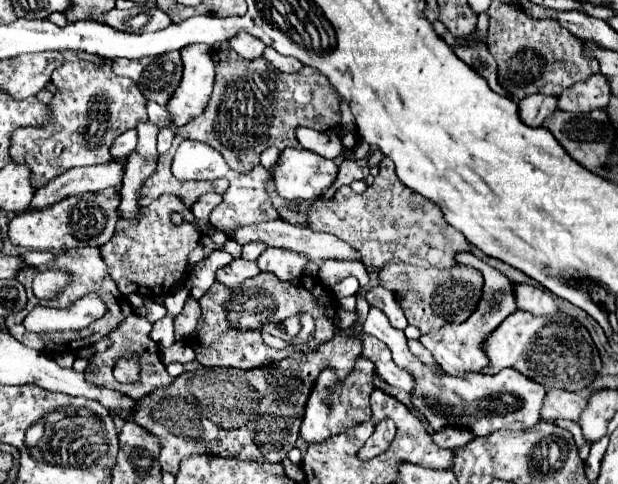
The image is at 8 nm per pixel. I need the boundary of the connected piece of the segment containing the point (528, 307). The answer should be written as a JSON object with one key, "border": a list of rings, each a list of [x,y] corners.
{"border":[[[516,284],[514,294],[516,294],[518,310],[526,310],[526,312],[536,314],[536,316],[550,316],[558,310],[552,294],[540,286]]]}

